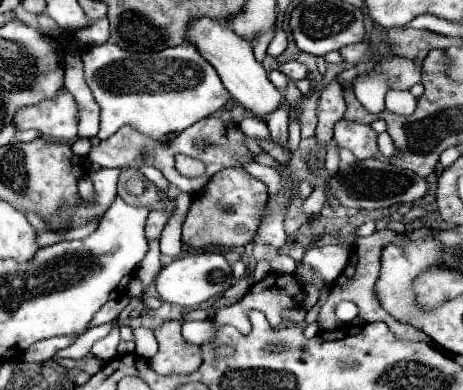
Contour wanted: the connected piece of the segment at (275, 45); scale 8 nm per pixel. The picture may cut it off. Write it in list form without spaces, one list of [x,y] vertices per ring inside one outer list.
[[[278,31],[278,33],[274,35],[274,39],[270,41],[266,55],[270,55],[270,57],[278,57],[278,55],[286,49],[286,45],[288,45],[288,41],[286,41],[286,33],[284,33],[284,31]]]

